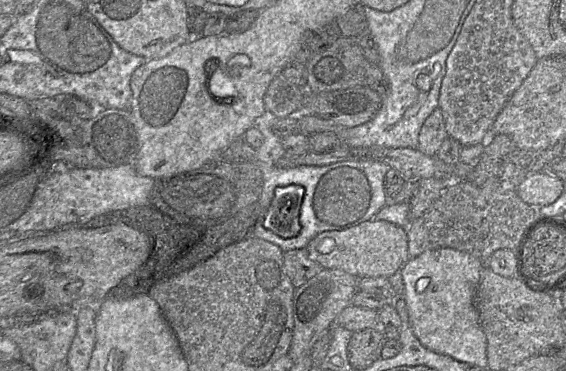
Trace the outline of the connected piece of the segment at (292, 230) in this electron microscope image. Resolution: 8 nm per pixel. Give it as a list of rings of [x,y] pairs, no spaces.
[[[300,185],[277,187],[265,216],[264,227],[283,239],[297,236],[301,231],[299,216],[304,193]]]

